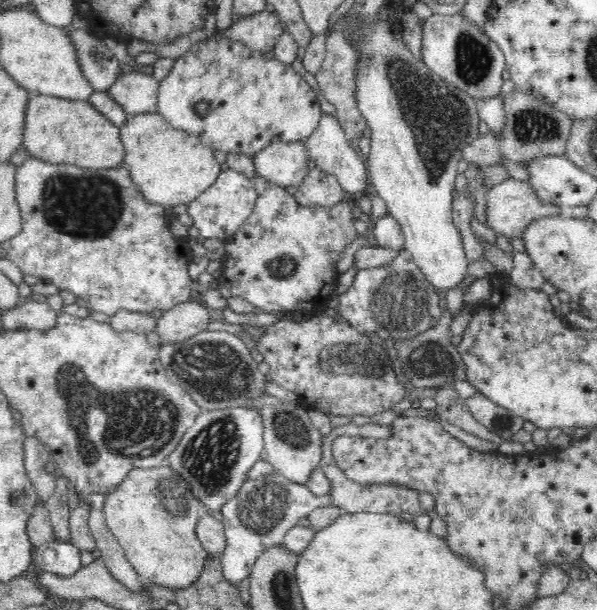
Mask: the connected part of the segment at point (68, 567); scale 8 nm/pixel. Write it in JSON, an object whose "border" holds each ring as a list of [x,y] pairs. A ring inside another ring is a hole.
{"border":[[[50,541],[37,550],[34,563],[42,569],[59,576],[74,575],[81,568],[81,551],[64,541]]]}

